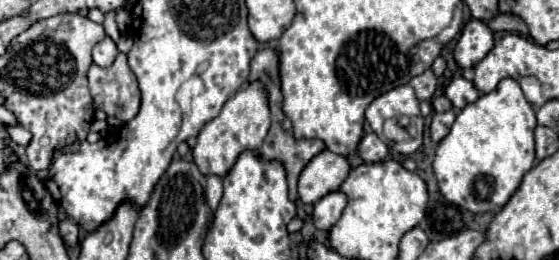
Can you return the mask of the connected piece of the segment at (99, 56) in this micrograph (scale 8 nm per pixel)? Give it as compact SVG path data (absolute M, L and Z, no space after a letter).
M106 37L104 41L100 41L96 47L94 47L94 63L100 65L100 67L108 67L112 65L112 61L116 59L118 55L118 49L114 45L114 41L110 37Z

